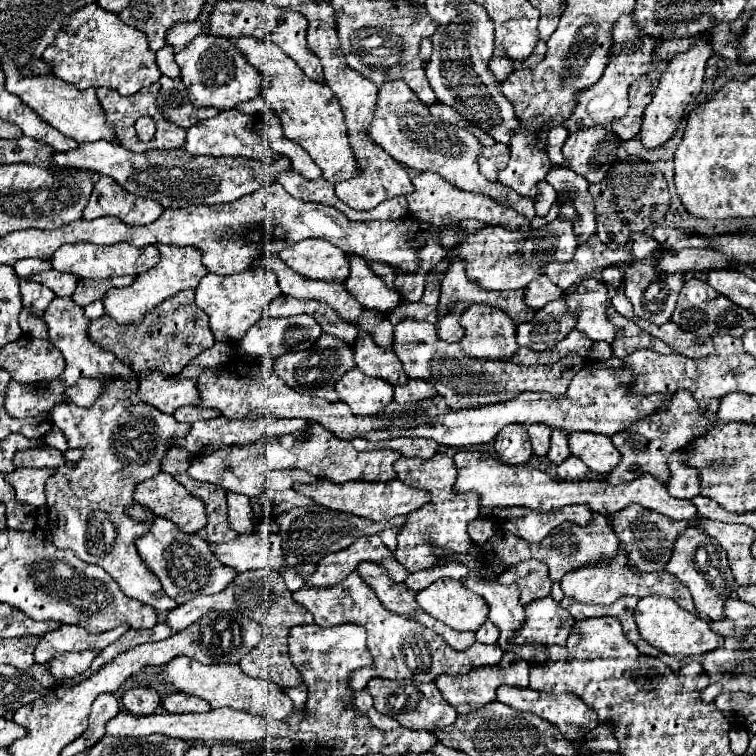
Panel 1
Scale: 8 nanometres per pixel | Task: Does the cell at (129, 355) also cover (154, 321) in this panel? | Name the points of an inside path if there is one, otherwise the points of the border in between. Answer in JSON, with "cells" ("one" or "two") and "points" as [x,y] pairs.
{"cells":"one","points":[[131,353]]}

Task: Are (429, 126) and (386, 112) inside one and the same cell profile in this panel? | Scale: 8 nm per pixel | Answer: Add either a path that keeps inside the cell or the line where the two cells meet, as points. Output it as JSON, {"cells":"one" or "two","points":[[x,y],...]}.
{"cells":"one","points":[[397,136]]}

